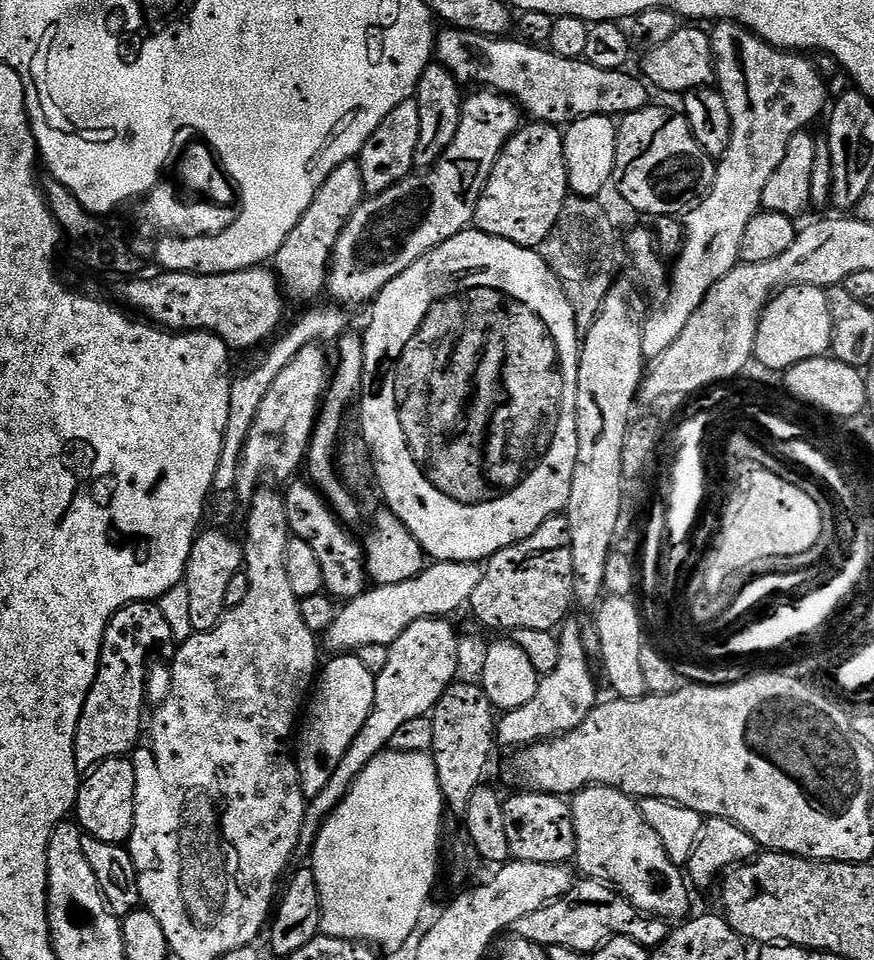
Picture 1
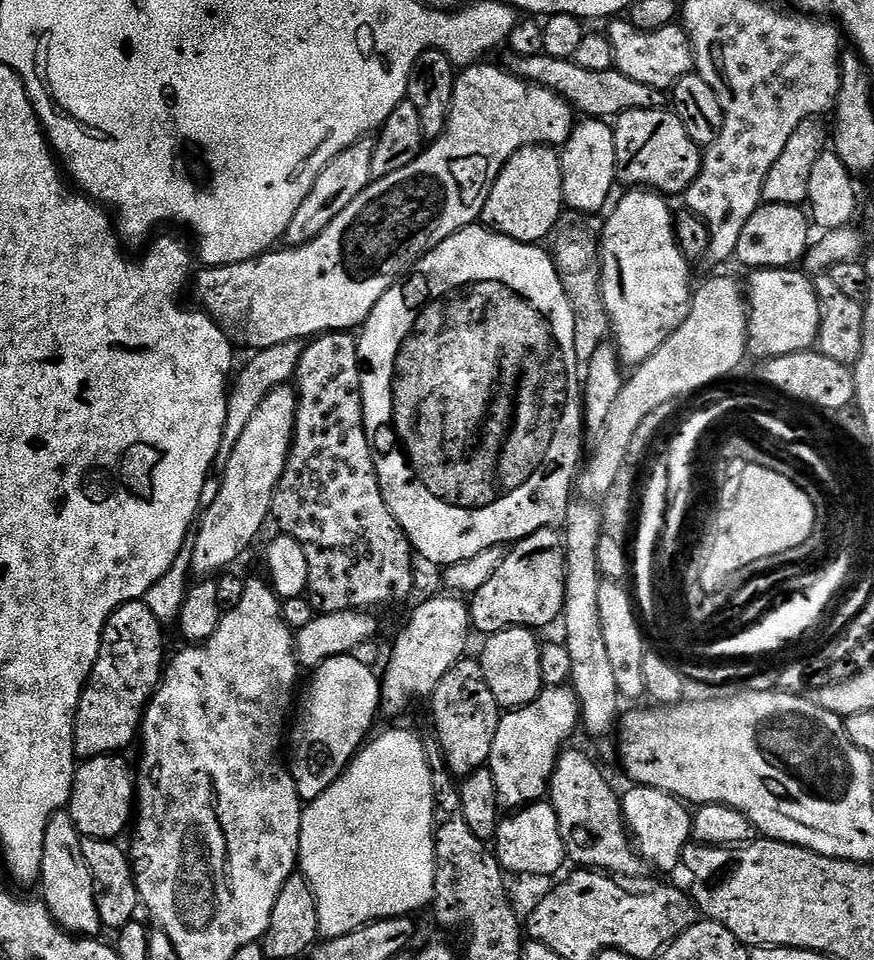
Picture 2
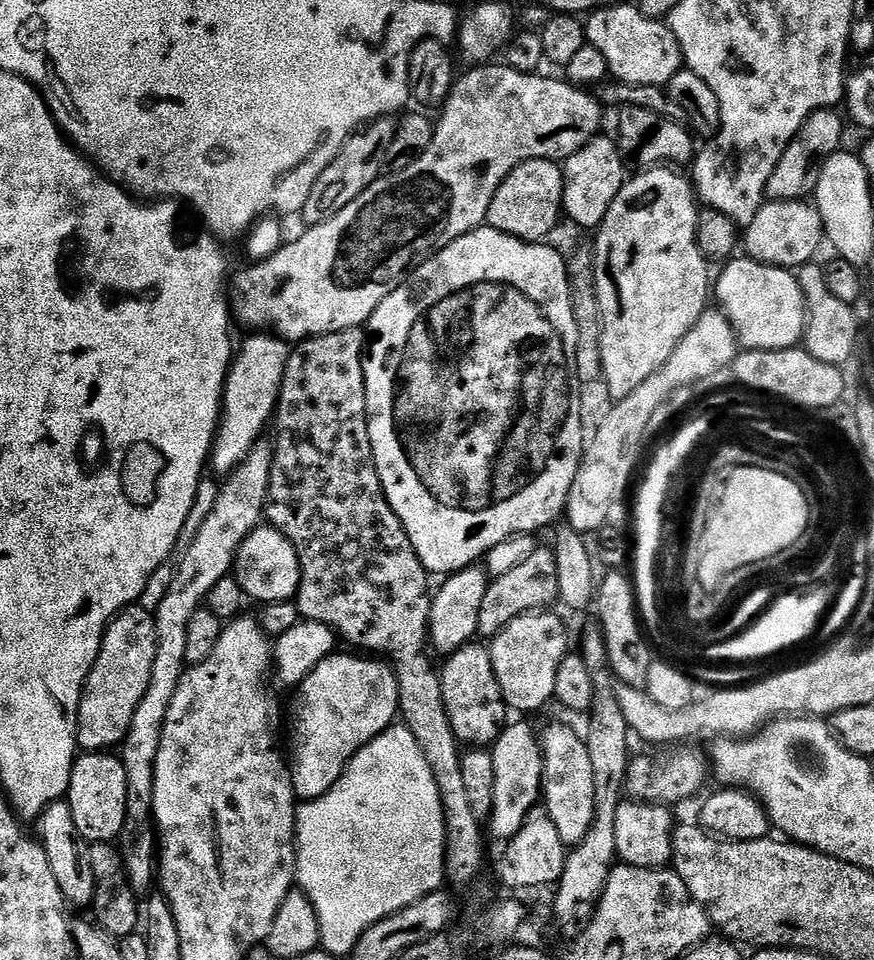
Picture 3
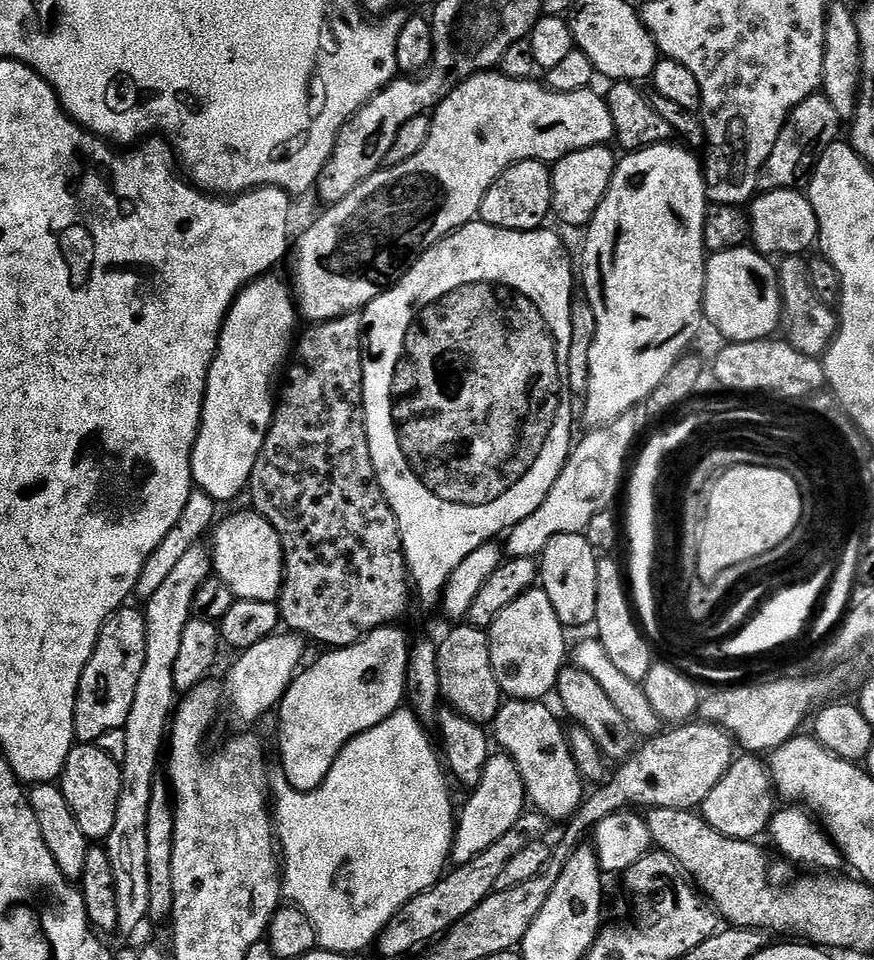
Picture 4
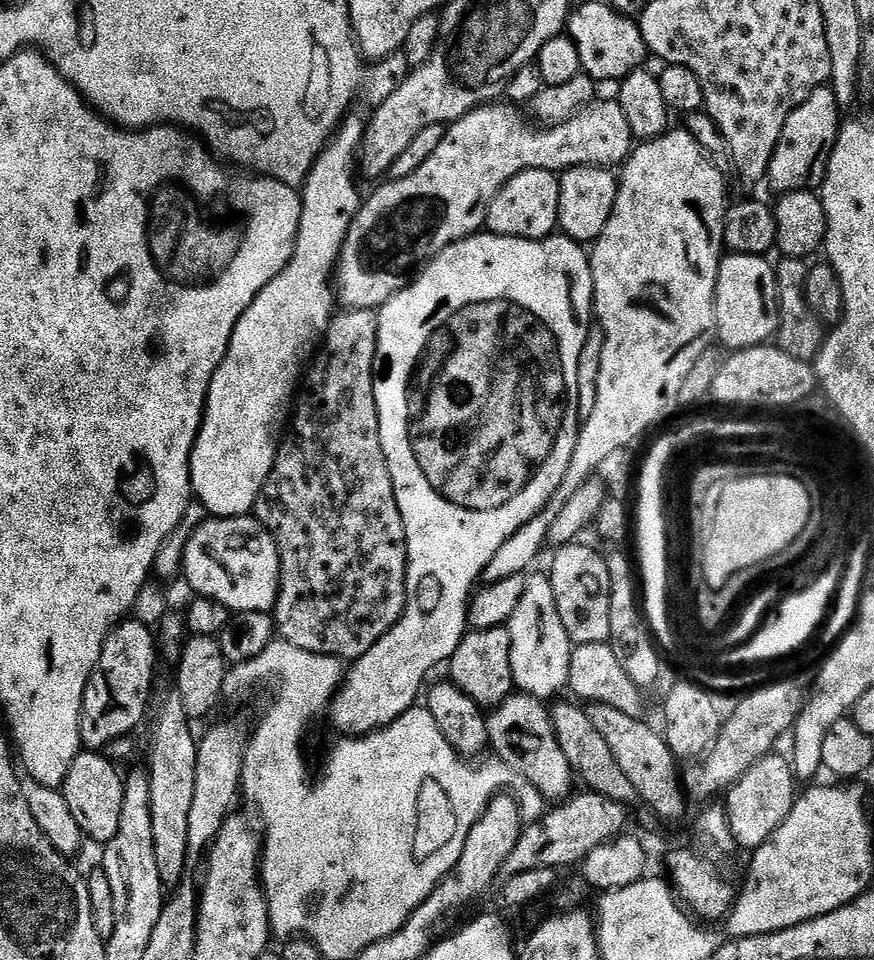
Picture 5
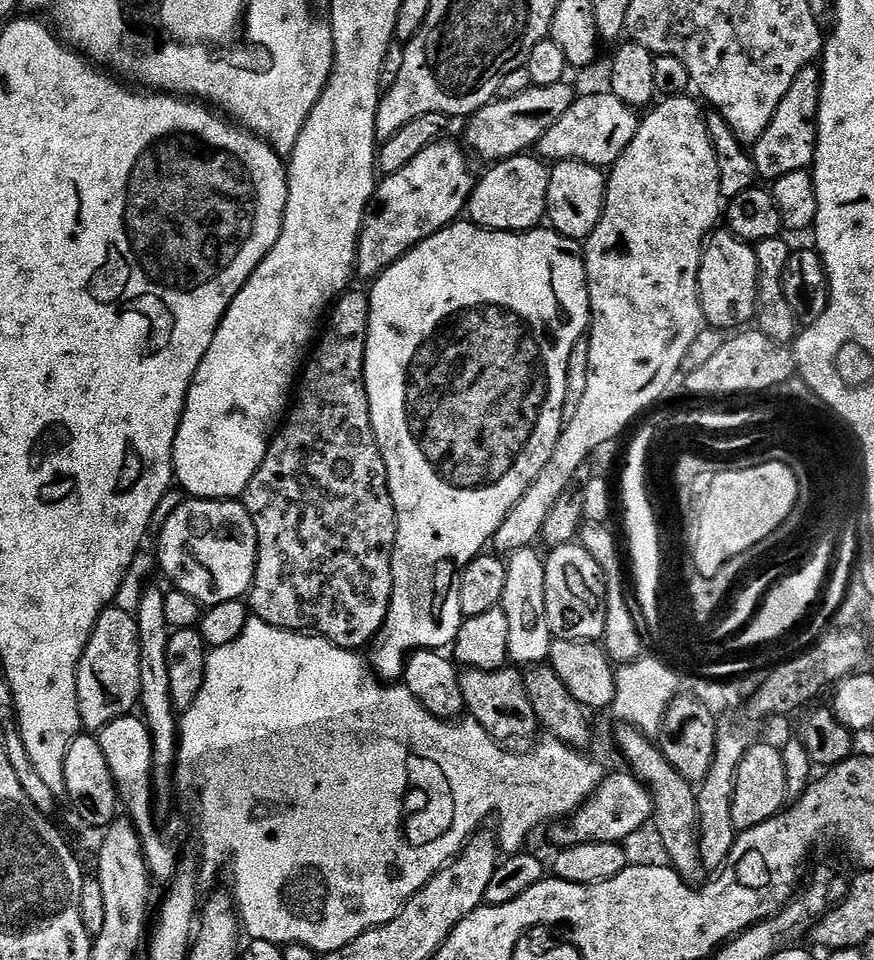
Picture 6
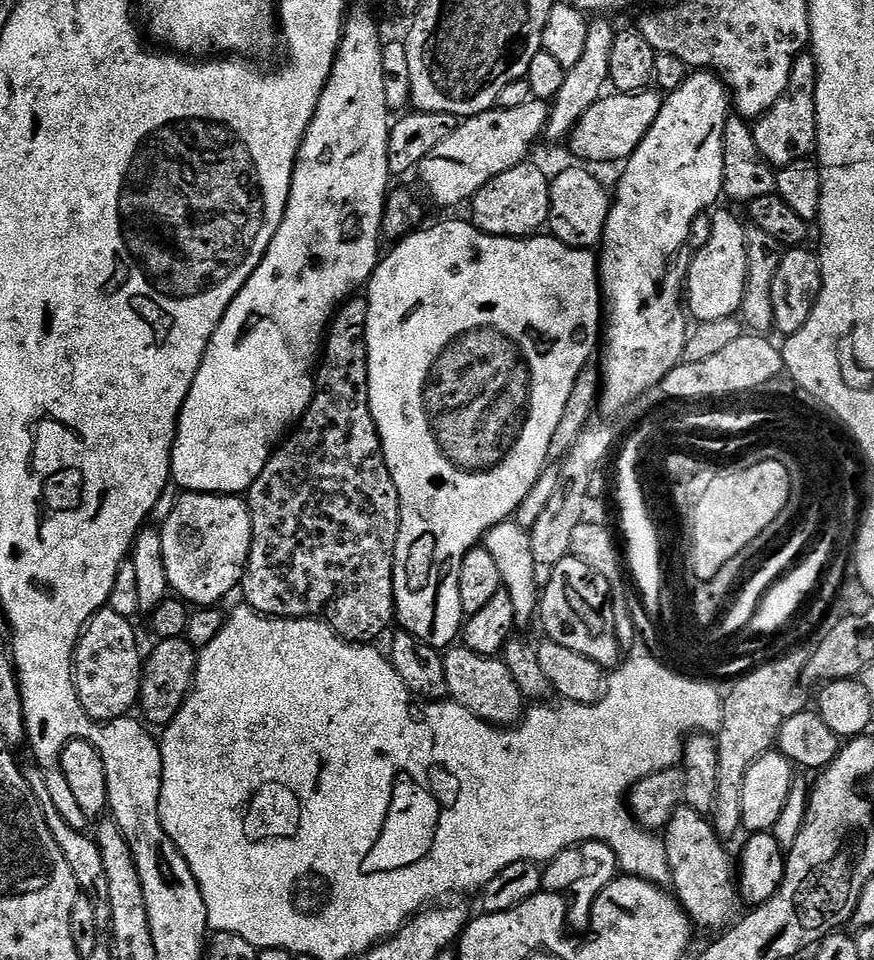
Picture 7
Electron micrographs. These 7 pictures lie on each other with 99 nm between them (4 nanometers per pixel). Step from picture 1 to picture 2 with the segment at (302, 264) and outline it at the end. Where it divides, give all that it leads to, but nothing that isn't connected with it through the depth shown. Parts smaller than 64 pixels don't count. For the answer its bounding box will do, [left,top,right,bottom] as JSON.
[286,138,376,245]

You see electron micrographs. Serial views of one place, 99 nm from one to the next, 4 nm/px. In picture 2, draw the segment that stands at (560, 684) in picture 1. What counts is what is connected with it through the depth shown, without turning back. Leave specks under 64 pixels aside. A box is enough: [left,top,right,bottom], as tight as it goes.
[486,686,581,810]

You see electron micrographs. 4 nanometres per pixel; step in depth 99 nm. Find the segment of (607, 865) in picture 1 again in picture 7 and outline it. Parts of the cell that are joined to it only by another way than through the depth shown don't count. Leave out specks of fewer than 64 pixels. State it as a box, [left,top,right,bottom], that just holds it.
[443,646,526,726]

